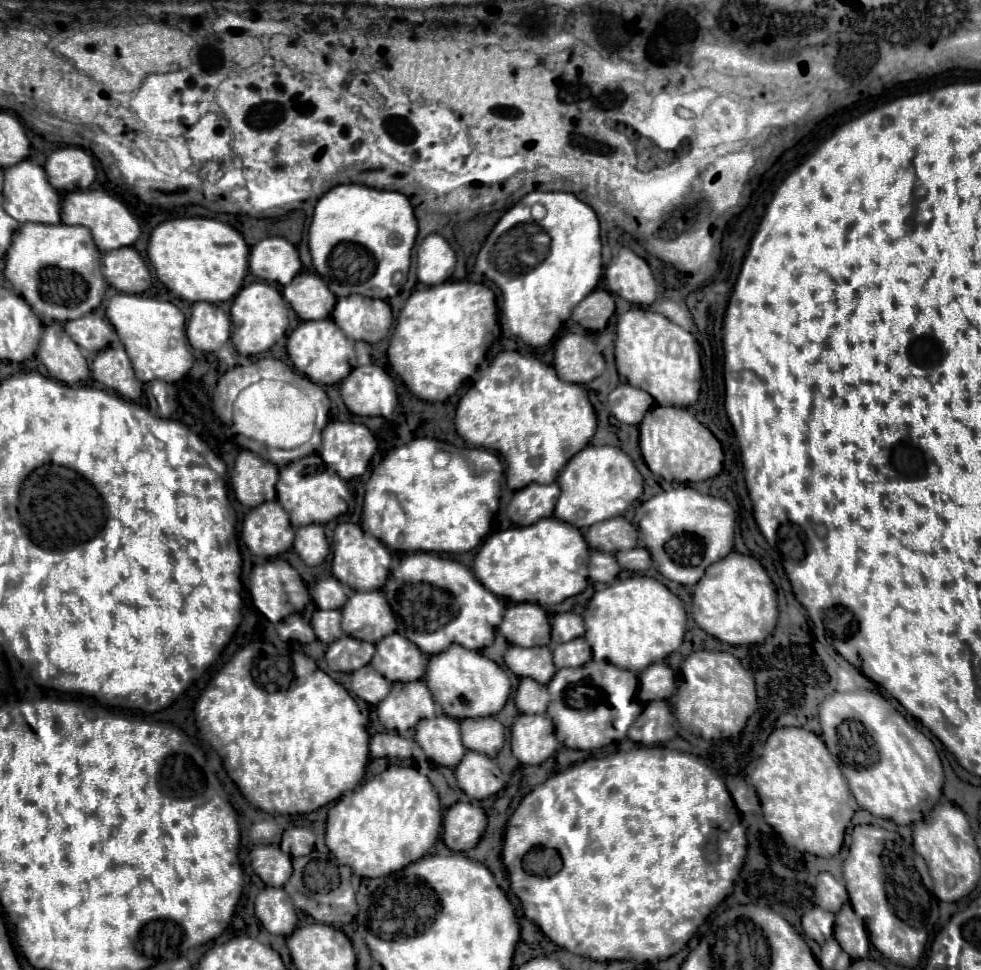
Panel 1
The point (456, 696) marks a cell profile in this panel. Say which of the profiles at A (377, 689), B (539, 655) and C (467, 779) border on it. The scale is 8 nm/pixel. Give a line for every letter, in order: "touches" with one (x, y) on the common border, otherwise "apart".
A: apart
B: touches (506, 669)
C: apart

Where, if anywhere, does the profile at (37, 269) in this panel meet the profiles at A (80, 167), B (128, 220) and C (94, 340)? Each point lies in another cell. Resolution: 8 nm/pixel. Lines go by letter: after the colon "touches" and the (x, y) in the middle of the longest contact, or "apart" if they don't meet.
A: apart
B: touches (89, 231)
C: touches (79, 317)

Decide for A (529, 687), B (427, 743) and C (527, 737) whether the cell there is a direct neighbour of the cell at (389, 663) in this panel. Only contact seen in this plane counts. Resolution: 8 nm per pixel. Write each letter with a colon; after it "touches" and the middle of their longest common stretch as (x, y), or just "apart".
A: apart
B: apart
C: apart

